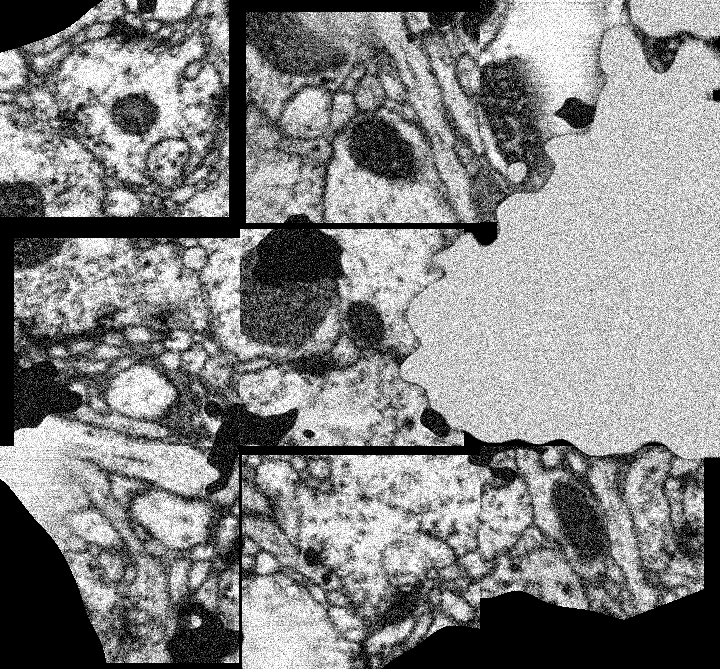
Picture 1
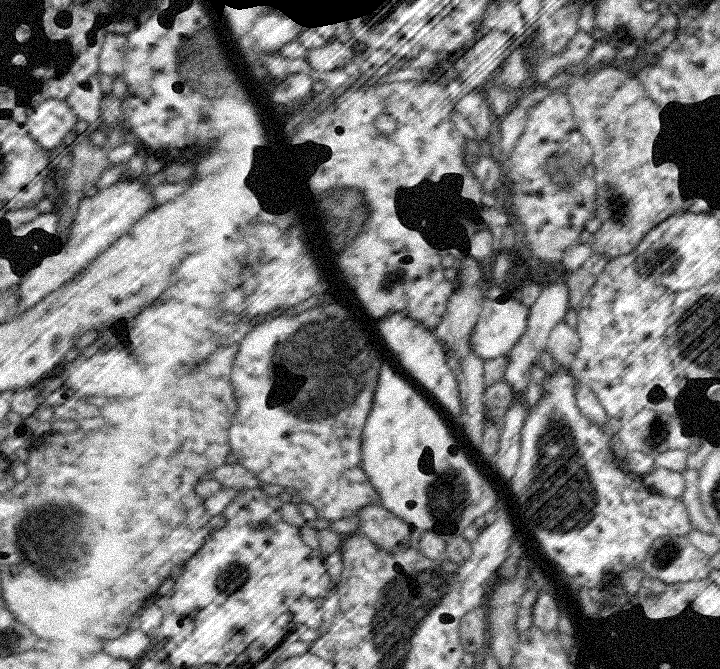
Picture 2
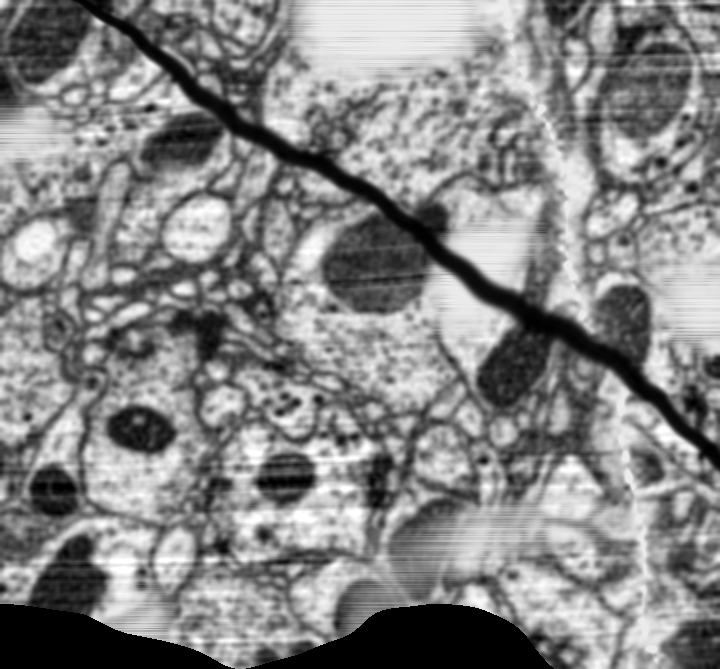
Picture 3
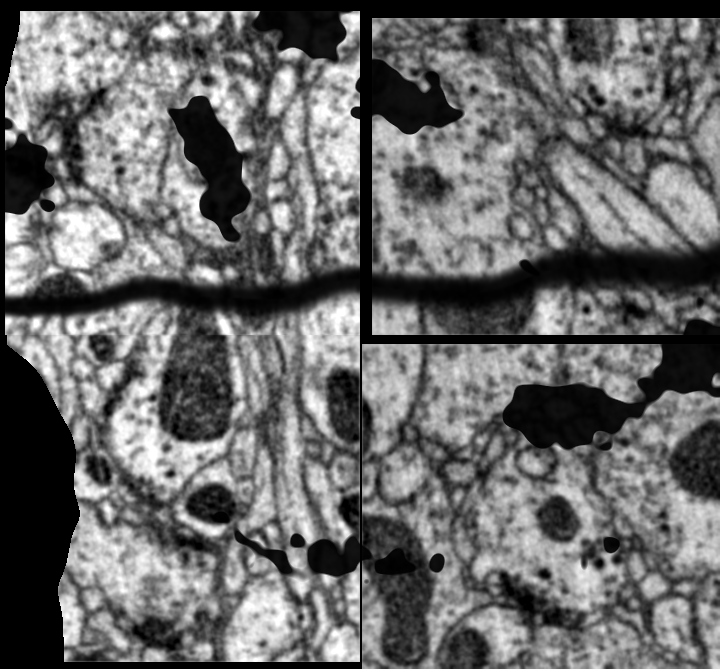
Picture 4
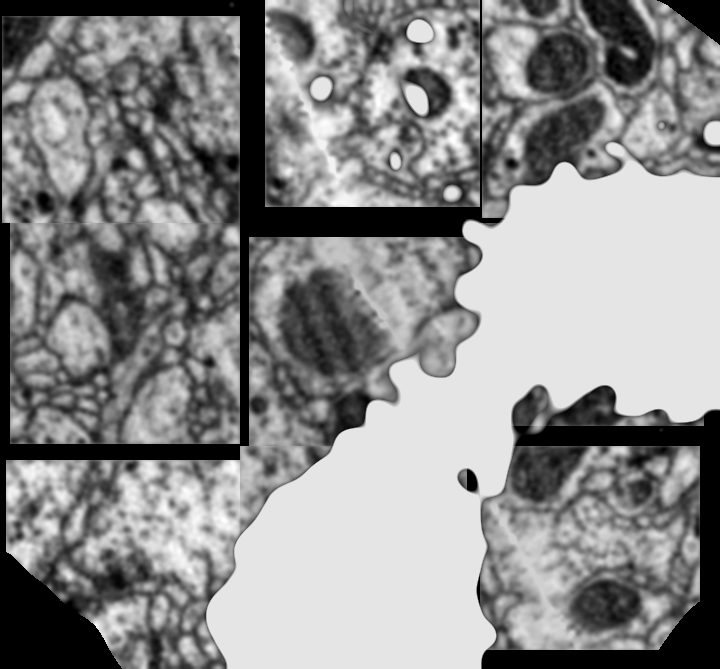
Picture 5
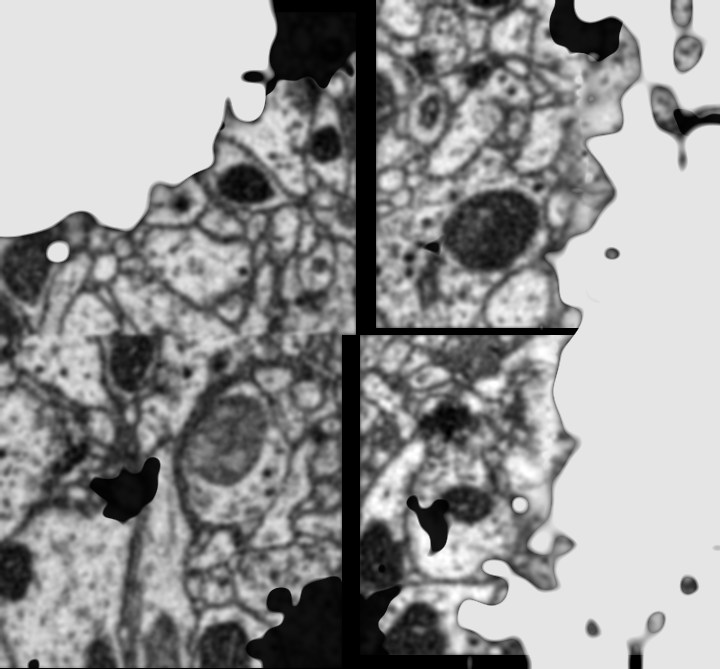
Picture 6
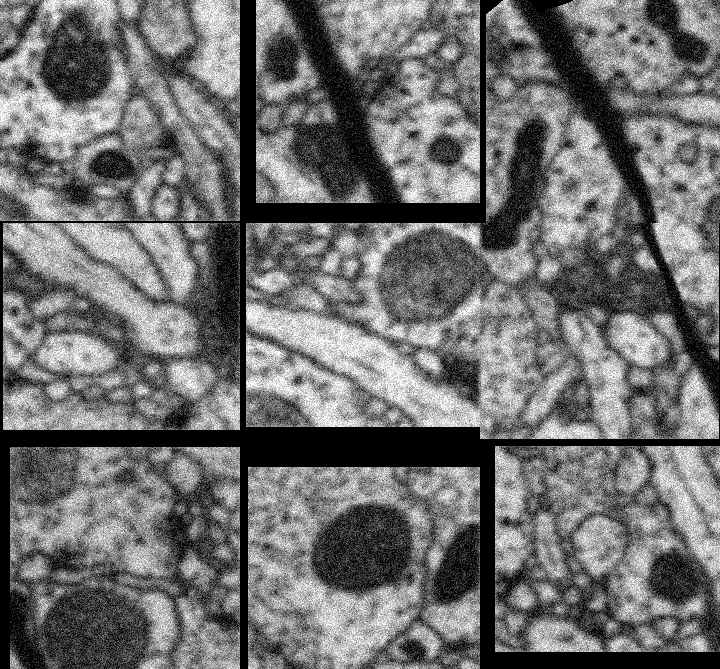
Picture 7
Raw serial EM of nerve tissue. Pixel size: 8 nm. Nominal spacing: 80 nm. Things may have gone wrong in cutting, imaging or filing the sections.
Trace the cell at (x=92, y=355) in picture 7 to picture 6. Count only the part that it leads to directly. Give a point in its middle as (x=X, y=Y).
(x=520, y=309)

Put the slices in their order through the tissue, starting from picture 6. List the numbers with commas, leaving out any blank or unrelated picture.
6, 3, 5, 1, 4, 2, 7

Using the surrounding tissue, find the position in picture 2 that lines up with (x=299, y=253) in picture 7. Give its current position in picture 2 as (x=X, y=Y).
(x=291, y=33)

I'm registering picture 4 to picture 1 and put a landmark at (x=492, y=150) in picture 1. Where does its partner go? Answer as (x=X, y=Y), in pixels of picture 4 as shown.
(x=235, y=340)

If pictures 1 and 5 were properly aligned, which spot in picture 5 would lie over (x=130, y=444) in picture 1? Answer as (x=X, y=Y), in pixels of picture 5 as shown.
(x=123, y=226)

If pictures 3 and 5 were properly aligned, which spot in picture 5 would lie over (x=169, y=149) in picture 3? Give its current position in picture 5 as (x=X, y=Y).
(x=98, y=256)

